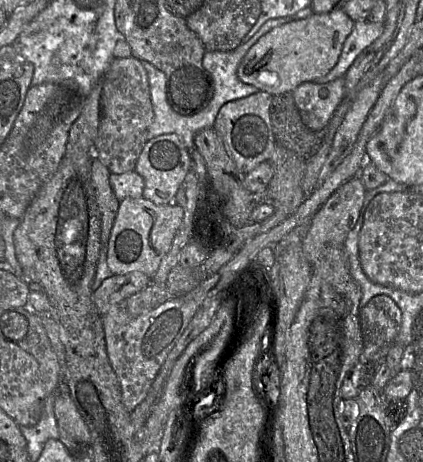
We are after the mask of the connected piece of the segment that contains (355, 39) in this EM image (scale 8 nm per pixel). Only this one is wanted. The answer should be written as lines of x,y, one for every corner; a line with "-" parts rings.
360,20
354,23
354,28
343,44
337,64
331,71
314,82
325,84
337,78
344,77
355,59
361,52
381,36
384,31
384,23
373,23
368,20

